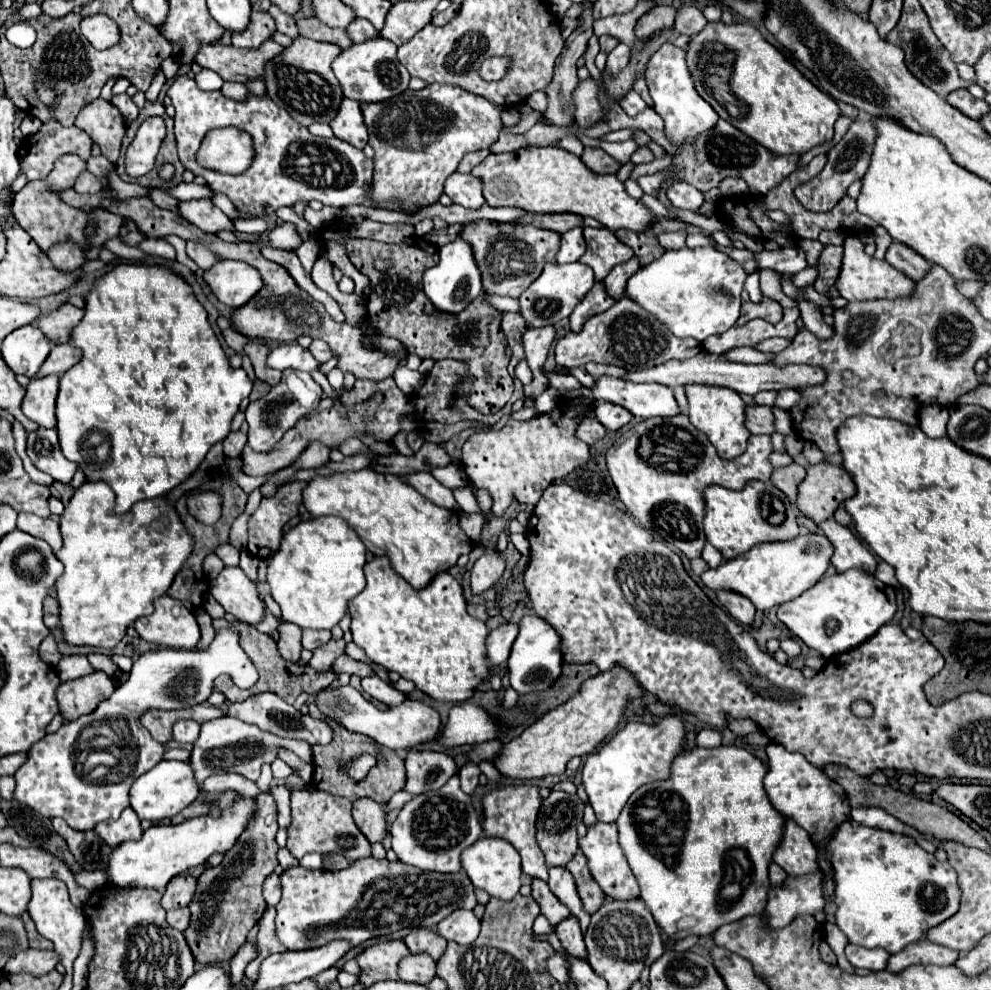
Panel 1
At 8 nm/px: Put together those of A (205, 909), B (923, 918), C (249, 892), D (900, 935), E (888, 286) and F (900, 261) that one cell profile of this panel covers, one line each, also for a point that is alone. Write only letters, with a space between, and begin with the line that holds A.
A C
B D
E
F

